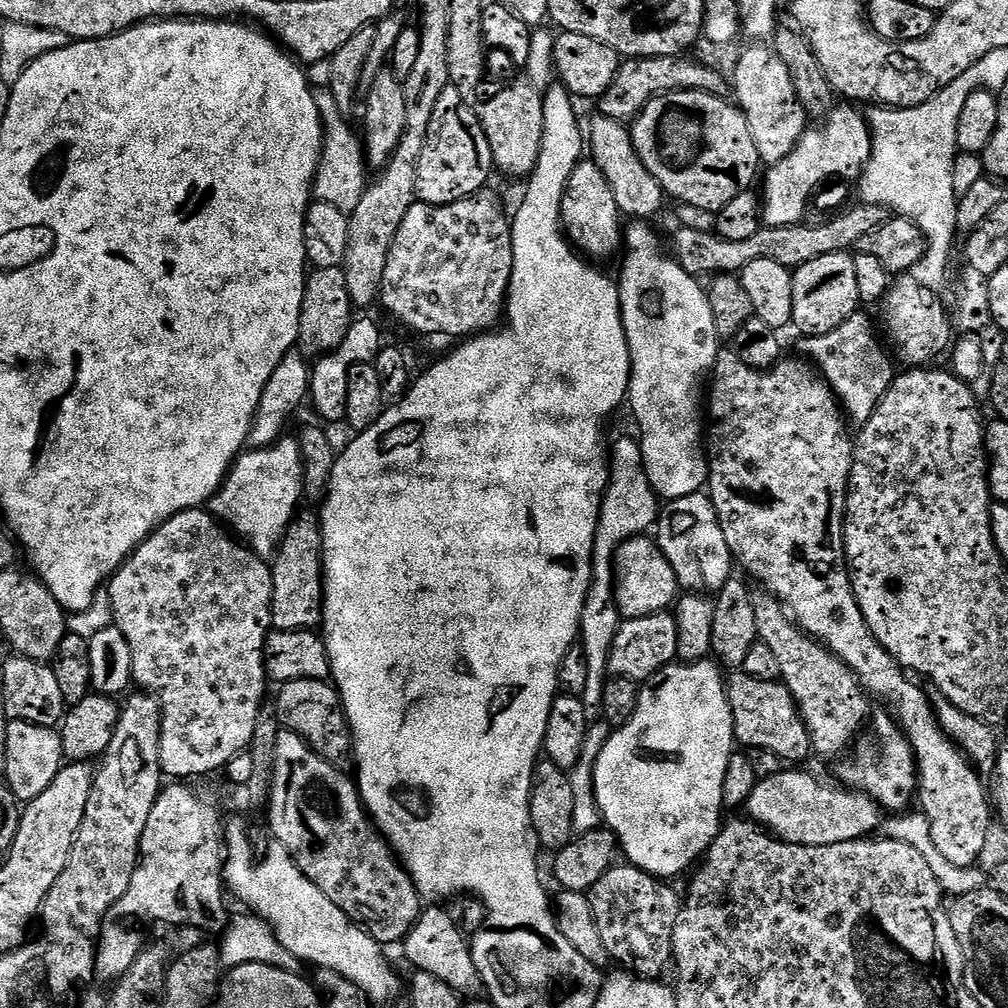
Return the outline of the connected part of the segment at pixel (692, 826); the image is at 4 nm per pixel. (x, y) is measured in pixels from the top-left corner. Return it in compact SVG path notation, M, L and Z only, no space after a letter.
M699 660L696 664L673 662L658 674L651 676L649 680L643 681L640 690L640 701L630 718L630 722L626 722L626 726L615 729L609 735L608 740L598 754L595 766L592 768L592 792L596 795L596 804L600 807L603 823L616 837L619 847L623 854L625 852L628 855L629 860L627 861L633 867L640 868L643 872L655 876L656 879L674 880L674 877L688 867L691 869L697 863L697 860L707 853L708 848L712 845L714 838L722 827L722 814L724 814L724 804L722 802L723 779L726 776L726 766L730 766L730 758L734 755L736 747L737 742L734 734L732 711L728 701L726 676L715 663L708 660Z

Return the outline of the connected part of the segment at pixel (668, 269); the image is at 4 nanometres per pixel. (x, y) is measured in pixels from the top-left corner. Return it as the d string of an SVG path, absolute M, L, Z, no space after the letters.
M651 223L629 224L632 225L629 228L627 225L622 240L626 249L623 253L624 269L618 275L620 313L632 359L632 377L628 383L626 400L629 405L632 403L632 416L640 427L638 439L650 486L661 501L667 502L699 492L708 482L706 412L702 407L702 392L700 396L699 388L703 380L705 383L716 361L718 337L705 285L697 277L686 274L686 270L682 270L682 266L669 255L666 248L664 253L660 236L651 228Z

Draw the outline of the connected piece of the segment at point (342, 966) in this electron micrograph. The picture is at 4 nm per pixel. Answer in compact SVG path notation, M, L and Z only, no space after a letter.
M243 819L227 821L223 839L226 841L226 855L224 858L224 883L227 891L232 892L245 904L249 913L255 914L260 919L267 922L272 927L273 934L278 938L278 942L282 942L282 946L286 946L286 950L290 950L290 954L294 954L305 965L311 966L313 969L328 969L337 972L342 978L348 979L361 992L361 994L371 1001L373 1005L388 1004L400 995L400 980L396 977L396 972L392 969L390 961L384 957L385 949L372 936L367 936L363 930L355 924L350 918L346 918L346 914L342 914L342 910L338 910L338 906L334 906L334 902L330 902L330 898L326 898L326 894L322 894L322 890L318 890L318 886L314 886L314 882L310 882L310 878L306 878L302 874L302 870L292 860L292 856L283 846L275 842L269 843L268 853L265 854L264 860L260 860L257 864L252 864L256 860L256 856L252 853L252 844L248 841L248 836L244 833Z

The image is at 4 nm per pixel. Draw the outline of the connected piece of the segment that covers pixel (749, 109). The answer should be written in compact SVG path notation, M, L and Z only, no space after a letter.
M756 42L736 60L736 69L730 72L730 84L736 88L735 103L744 113L754 138L754 147L760 155L761 165L771 166L782 162L798 146L810 124L810 117L804 113L802 102L794 90L794 82L787 72L782 58L778 58L771 47Z

